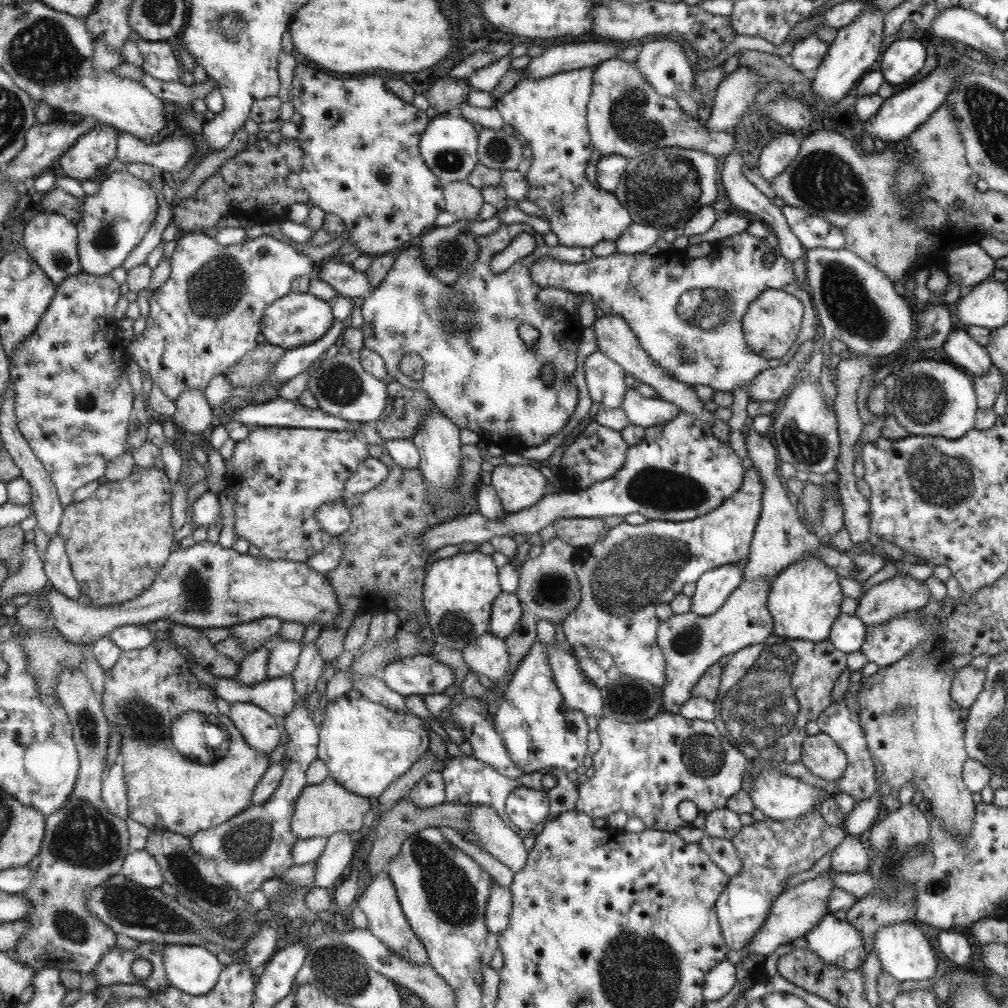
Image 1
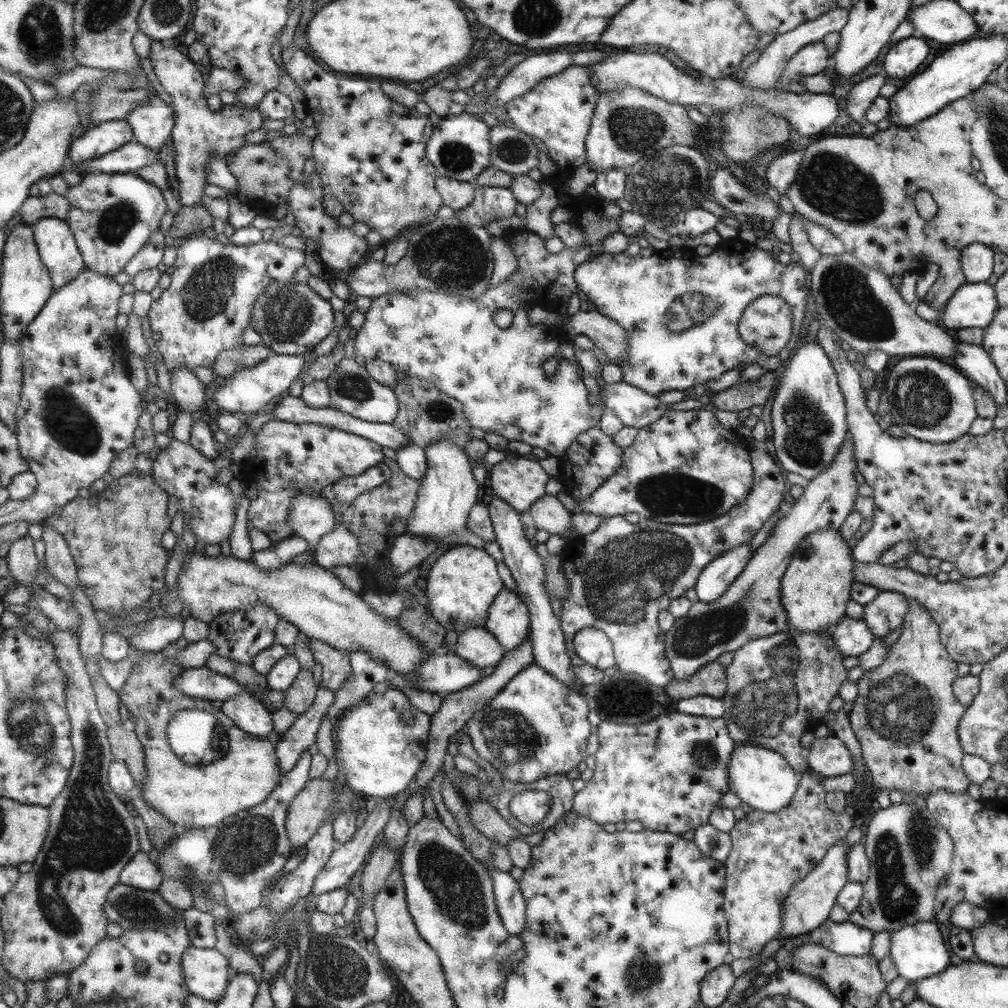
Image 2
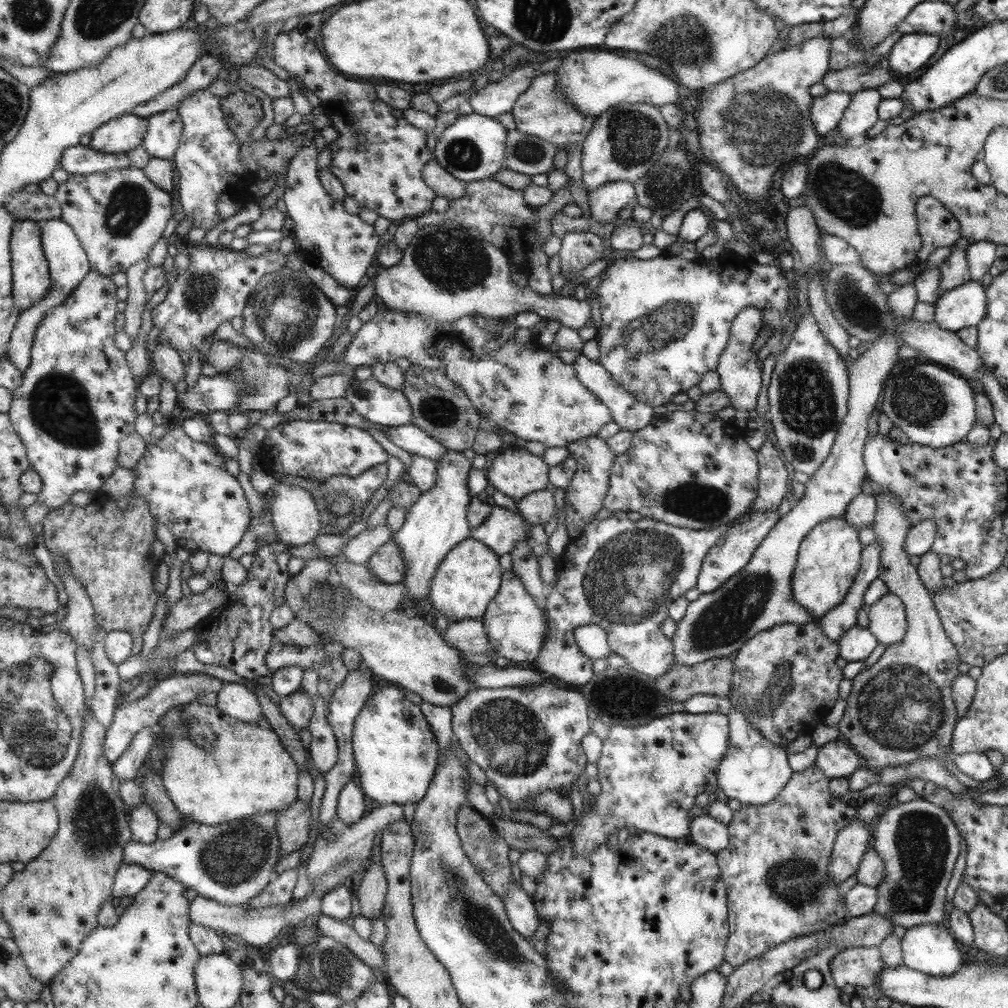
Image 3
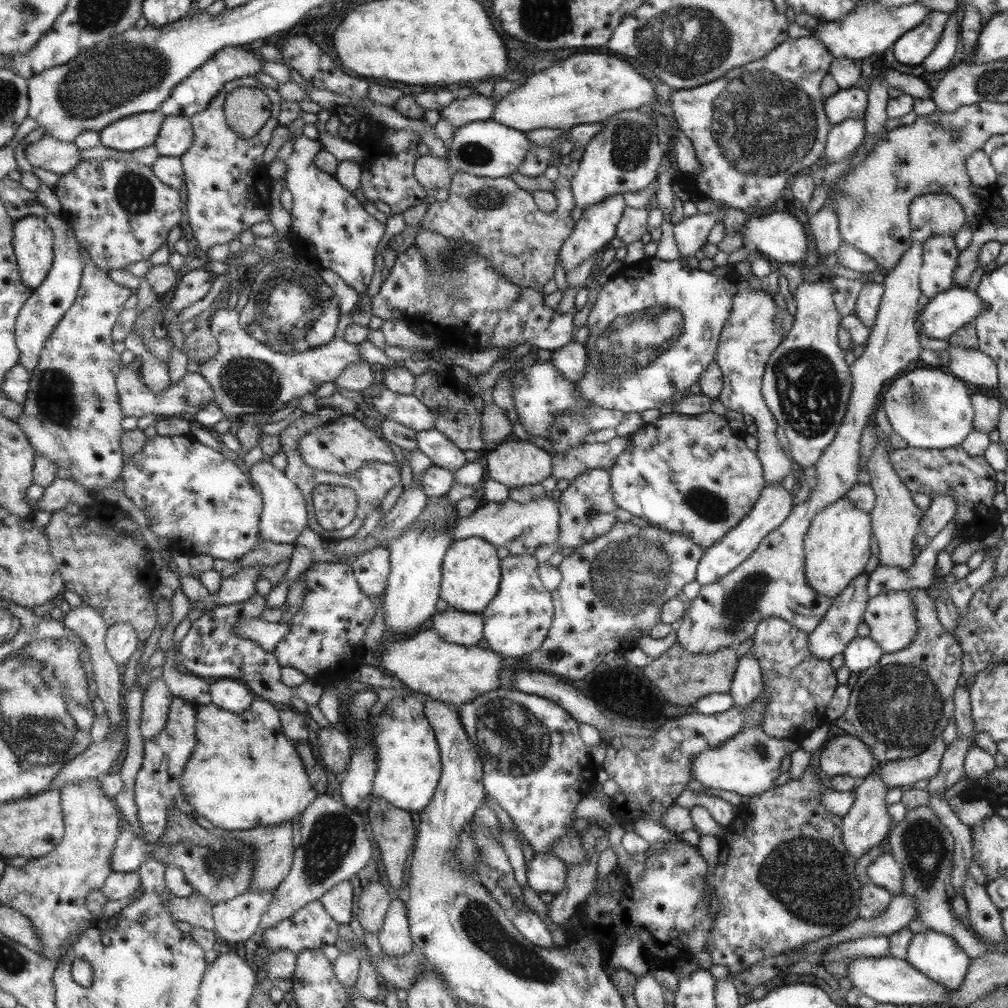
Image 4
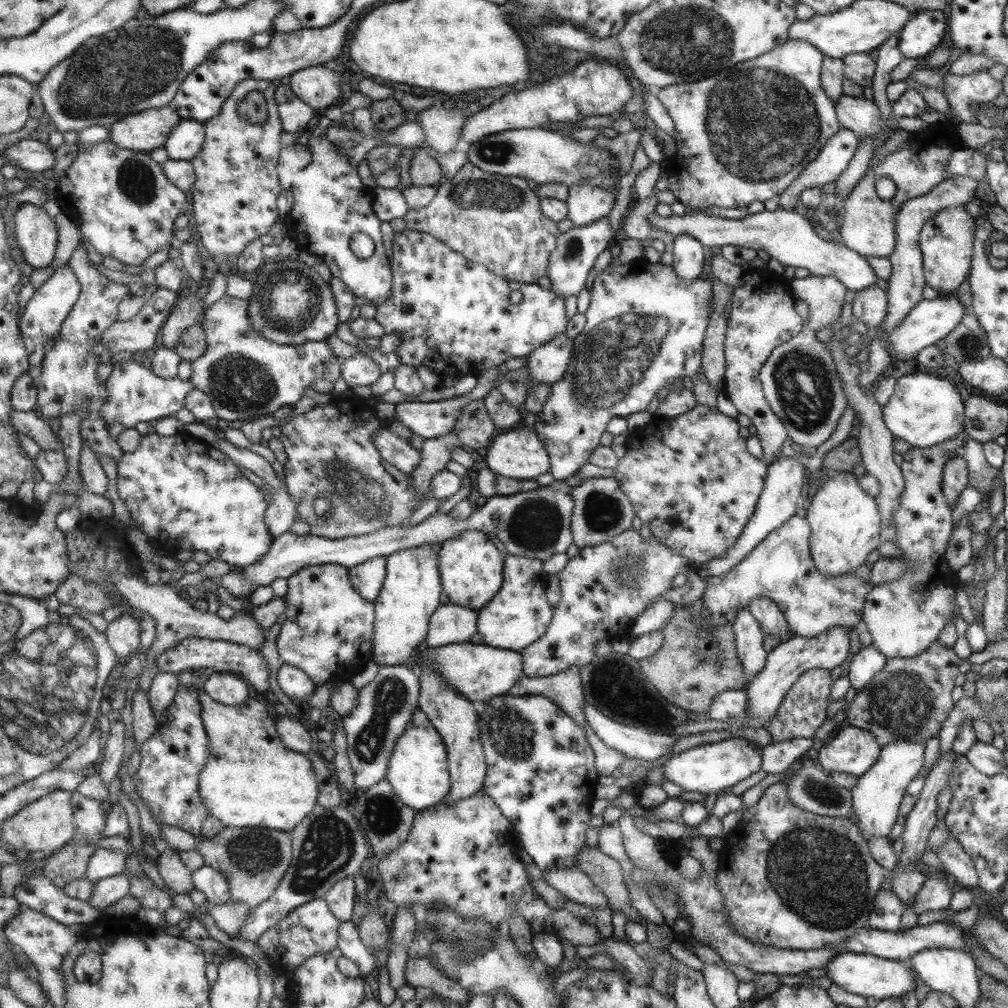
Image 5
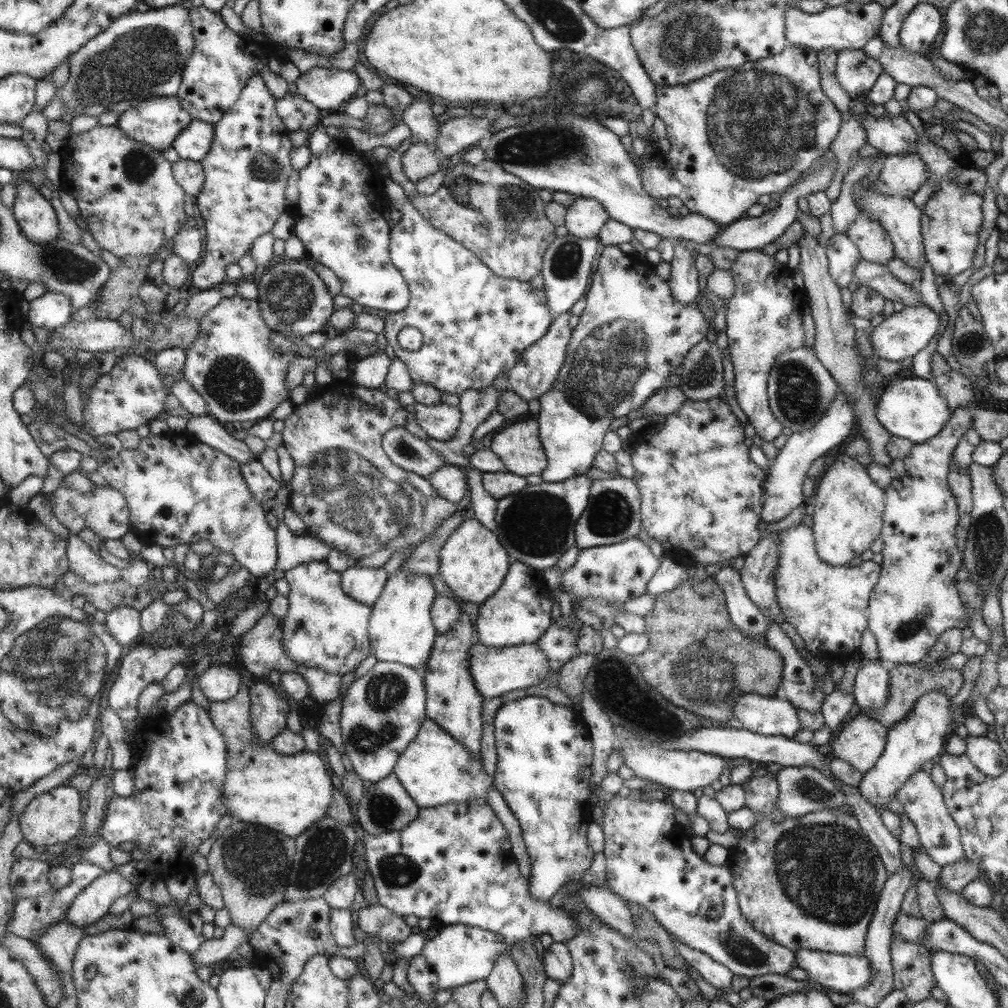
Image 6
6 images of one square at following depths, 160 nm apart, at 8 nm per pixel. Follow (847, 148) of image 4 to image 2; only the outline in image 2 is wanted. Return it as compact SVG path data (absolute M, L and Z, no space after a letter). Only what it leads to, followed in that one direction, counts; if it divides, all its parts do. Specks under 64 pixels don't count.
M874 74L855 83L846 94L845 112L847 118L858 124L861 119L865 120L863 119L865 110L869 108L869 104L878 95L880 86L887 81L888 79L885 75Z

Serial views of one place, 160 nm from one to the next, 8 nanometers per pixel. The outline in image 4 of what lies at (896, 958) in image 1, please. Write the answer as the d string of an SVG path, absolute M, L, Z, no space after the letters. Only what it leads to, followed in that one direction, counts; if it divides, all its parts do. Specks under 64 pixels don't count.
M923 929L911 935L904 959L937 984L955 990L966 975L970 958L950 936Z

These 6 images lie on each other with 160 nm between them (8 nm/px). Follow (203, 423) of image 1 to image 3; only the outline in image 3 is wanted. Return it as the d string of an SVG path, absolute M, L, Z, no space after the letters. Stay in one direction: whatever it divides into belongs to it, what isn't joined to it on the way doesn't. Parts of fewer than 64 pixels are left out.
M154 344L151 351L153 370L163 379L175 384L187 376L187 365L181 352L170 344Z

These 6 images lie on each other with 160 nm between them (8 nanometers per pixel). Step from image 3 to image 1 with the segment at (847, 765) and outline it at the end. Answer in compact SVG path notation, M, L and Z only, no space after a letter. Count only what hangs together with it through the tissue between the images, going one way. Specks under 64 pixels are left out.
M825 733L806 736L801 745L799 761L809 772L827 782L841 778L848 763L842 749Z

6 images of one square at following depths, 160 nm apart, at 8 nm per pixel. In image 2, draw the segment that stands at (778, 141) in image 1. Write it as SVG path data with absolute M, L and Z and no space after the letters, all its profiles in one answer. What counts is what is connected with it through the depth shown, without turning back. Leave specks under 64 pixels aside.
M785 152L781 156L771 161L771 164L767 164L765 168L765 180L767 185L775 188L779 195L783 195L787 186L795 180L795 172L799 168L800 152Z

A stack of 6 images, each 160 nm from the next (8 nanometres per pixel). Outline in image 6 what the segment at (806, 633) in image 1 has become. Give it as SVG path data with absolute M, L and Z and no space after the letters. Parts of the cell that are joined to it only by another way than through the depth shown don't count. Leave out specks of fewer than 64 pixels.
M839 455L814 486L812 535L818 556L826 565L845 566L879 536L882 530L883 491L877 488L855 459Z

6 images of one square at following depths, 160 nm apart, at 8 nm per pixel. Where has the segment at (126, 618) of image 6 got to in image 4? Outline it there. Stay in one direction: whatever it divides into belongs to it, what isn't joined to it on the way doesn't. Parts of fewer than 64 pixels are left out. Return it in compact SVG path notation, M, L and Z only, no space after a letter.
M128 623L115 624L109 628L106 646L117 665L126 666L129 658L137 652L139 633Z

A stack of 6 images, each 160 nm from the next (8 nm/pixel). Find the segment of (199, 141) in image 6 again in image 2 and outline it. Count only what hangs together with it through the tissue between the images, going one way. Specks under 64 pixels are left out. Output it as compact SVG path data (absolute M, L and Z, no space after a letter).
M155 95L145 100L139 108L127 114L125 119L134 130L134 141L159 153L159 149L172 138L176 128L176 113L172 105Z

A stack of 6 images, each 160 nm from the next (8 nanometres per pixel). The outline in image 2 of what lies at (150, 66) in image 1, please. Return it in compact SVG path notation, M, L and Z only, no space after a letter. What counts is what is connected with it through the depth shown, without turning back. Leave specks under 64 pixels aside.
M152 41L150 44L150 60L154 72L171 96L172 106L176 113L176 128L172 134L172 140L177 152L176 170L180 182L181 205L199 206L205 186L207 186L207 168L211 160L215 158L215 152L223 158L228 158L229 152L242 148L245 145L244 136L249 130L257 130L263 122L262 114L256 106L247 109L239 101L231 105L222 105L218 111L209 110L207 98L204 96L206 79L205 72L197 63L185 56L181 50L177 50L171 43L164 41Z

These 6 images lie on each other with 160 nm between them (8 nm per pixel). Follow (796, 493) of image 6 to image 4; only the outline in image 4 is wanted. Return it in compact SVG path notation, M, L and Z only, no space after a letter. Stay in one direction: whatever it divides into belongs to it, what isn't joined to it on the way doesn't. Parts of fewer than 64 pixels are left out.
M780 482L763 487L757 502L751 507L749 514L735 528L727 532L726 536L719 539L717 543L704 549L704 554L699 559L698 567L696 568L694 580L703 587L714 584L715 581L722 579L722 576L729 574L739 563L745 562L757 550L758 544L762 542L763 538L774 531L775 528L781 526L783 520L792 511L792 508L789 491L785 491L781 487Z

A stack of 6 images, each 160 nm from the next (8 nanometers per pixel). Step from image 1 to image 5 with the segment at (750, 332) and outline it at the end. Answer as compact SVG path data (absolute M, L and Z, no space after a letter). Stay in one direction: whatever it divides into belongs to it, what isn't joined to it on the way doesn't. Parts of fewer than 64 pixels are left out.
M766 269L766 272L766 276L754 270L743 272L732 290L722 343L725 364L723 392L738 412L745 414L750 424L755 427L754 436L759 439L762 460L768 464L778 459L781 444L785 440L786 427L779 417L771 412L758 376L770 352L778 344L797 335L802 328L801 318L791 308L793 292L790 291L789 280L773 274L769 269Z

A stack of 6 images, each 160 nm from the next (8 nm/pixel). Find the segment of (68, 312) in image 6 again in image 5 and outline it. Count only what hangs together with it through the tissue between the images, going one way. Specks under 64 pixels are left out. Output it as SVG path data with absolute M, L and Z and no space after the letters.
M70 266L58 268L36 289L33 296L24 306L24 313L20 318L20 328L26 341L27 352L30 353L30 365L32 368L41 368L47 353L45 344L51 342L57 334L60 334L65 319L70 315L81 294L82 284L73 269Z

